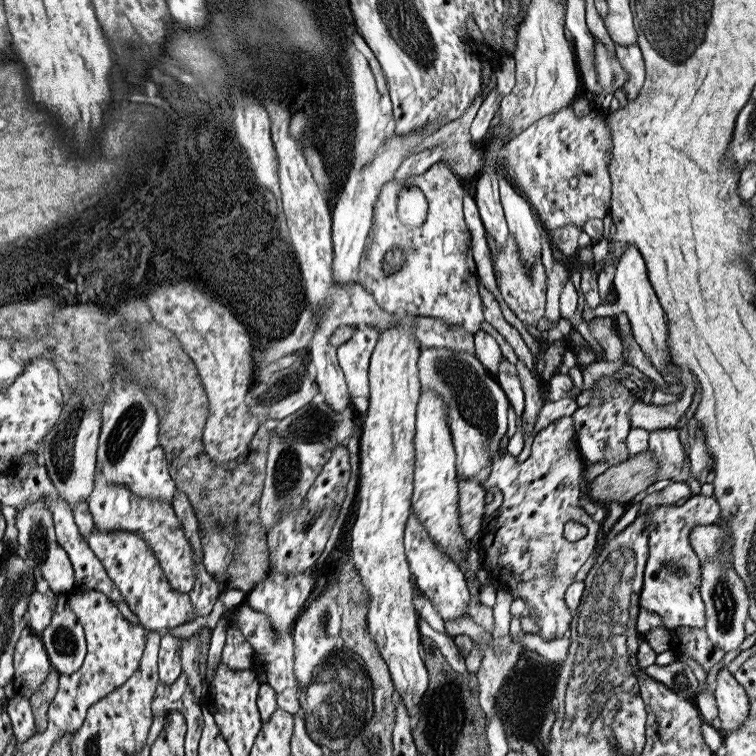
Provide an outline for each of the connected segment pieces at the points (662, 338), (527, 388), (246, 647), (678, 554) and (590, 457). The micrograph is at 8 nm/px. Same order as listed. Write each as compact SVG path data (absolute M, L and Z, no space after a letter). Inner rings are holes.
M625 242L627 250L621 254L621 260L615 260L615 276L613 276L613 292L615 292L615 300L607 302L607 308L595 308L595 316L611 316L611 314L621 314L625 312L631 324L631 334L635 338L635 342L639 344L639 348L645 352L645 356L651 360L651 364L663 374L663 378L669 384L675 384L671 376L667 376L667 372L663 370L665 362L671 360L669 356L669 328L665 322L665 312L659 304L659 298L655 294L655 290L649 284L649 274L647 274L647 264L645 258L641 256L641 250L637 244Z
M517 362L515 364L517 370L519 370L519 382L521 382L521 388L523 388L523 398L525 398L525 408L523 408L523 414L521 414L521 420L525 420L525 430L529 434L529 430L533 428L531 424L535 422L537 418L537 412L539 408L545 404L541 400L541 390L543 390L543 384L535 378L535 374L523 364L523 362Z
M229 624L229 628L225 630L225 646L221 652L221 660L231 670L251 670L251 666L257 666L251 644L245 642L235 624Z
M695 496L681 502L681 504L665 504L655 506L647 514L647 526L649 526L649 558L643 574L643 588L639 592L639 606L641 610L647 608L649 612L655 612L661 618L661 624L667 630L675 630L677 626L689 626L705 630L705 604L701 600L699 588L701 588L701 560L697 558L695 550L689 544L689 536L695 526L713 526L719 522L721 506L711 496ZM667 562L675 562L679 572L671 572L667 568Z
M607 376L599 378L591 390L597 392L597 396L587 406L581 406L577 412L573 412L575 434L577 434L583 462L585 466L601 464L601 462L617 466L629 460L627 440L629 440L629 432L633 432L633 426L631 426L631 420L627 418L627 410L633 408L635 396L631 396L631 390L623 388L621 384L613 386L613 382L609 382Z

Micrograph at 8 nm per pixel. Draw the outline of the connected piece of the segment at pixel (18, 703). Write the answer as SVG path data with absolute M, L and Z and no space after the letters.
M11 694L7 700L7 714L11 720L13 736L17 738L19 744L29 742L31 736L39 734L37 726L35 726L35 716L33 716L33 708L31 708L29 698Z

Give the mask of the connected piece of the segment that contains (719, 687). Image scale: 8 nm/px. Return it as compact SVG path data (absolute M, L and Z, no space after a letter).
M717 670L715 704L719 710L721 732L723 734L739 732L739 728L749 718L751 702L749 694L745 694L745 690L735 682L735 678L727 670Z

